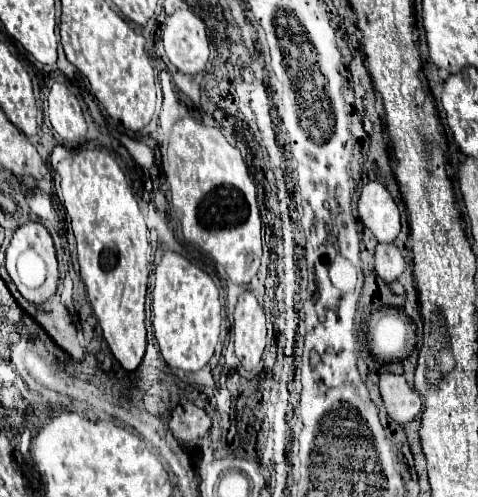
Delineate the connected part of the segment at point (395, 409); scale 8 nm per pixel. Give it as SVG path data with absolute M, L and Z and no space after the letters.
M382 374L380 376L380 394L390 418L398 424L410 422L414 416L422 412L422 398L416 390L412 390L404 376L398 374Z

